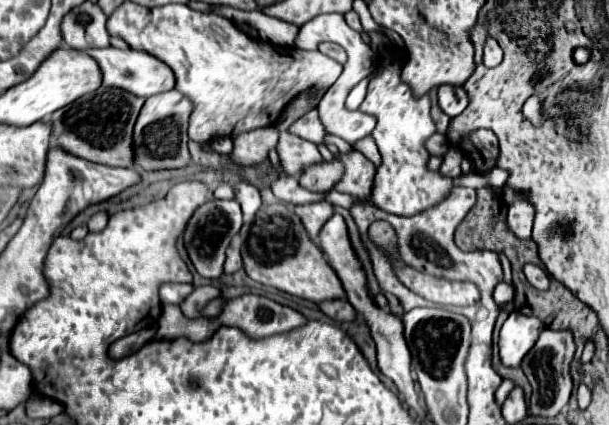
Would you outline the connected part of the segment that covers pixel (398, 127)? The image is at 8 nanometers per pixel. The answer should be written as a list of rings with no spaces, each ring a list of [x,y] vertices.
[[[398,54],[386,56],[382,60],[382,72],[370,80],[366,98],[360,106],[362,112],[378,118],[372,136],[380,148],[382,164],[376,172],[372,202],[390,214],[414,216],[416,212],[432,208],[438,200],[444,200],[450,194],[450,190],[456,186],[482,188],[494,184],[502,188],[510,176],[510,172],[502,168],[494,168],[488,176],[482,176],[478,172],[468,172],[460,174],[458,178],[450,178],[440,172],[428,170],[430,154],[426,150],[426,140],[436,132],[436,126],[430,118],[430,98],[426,94],[420,100],[418,98],[414,100],[412,90],[400,80],[400,68],[402,68],[402,58]]]

